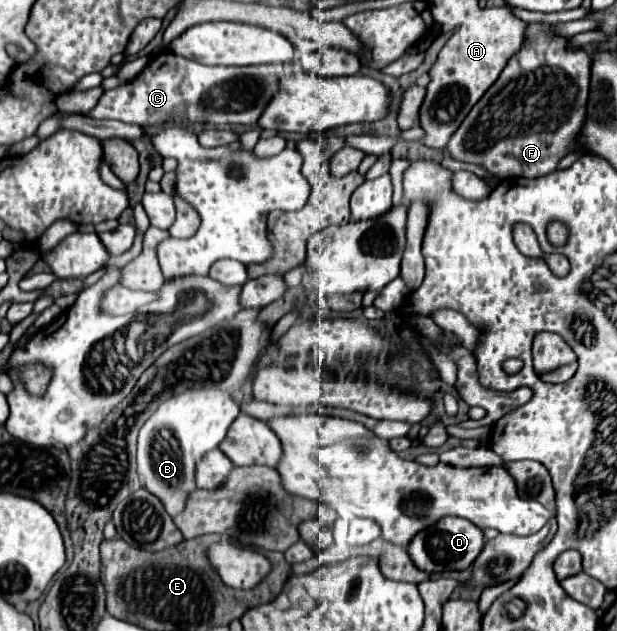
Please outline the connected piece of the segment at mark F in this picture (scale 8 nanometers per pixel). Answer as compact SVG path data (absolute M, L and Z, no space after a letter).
M533 24L533 32L527 36L527 48L517 52L513 60L505 66L499 80L489 88L481 100L471 108L467 118L455 130L447 142L447 154L453 160L469 162L485 168L497 178L537 178L549 174L557 168L559 160L573 150L577 138L583 132L587 118L587 100L589 100L589 58L583 50L567 48L567 40L559 36L541 38L541 24Z

